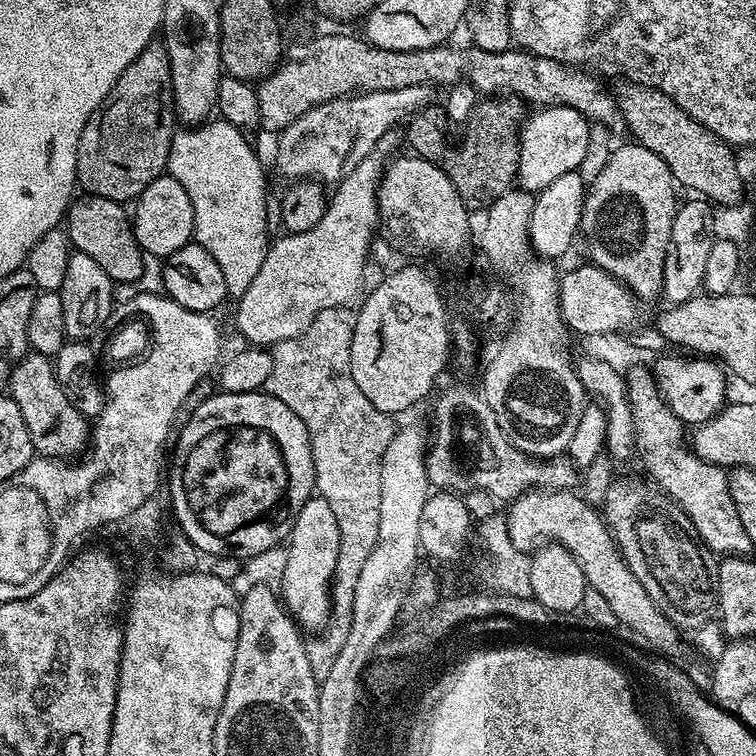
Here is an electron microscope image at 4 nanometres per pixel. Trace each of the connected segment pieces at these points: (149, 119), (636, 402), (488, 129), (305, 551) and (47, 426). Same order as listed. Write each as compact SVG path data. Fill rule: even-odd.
M153 42L122 70L122 78L118 78L110 94L86 122L76 155L79 187L90 196L135 201L154 178L165 175L167 155L177 128L170 58L163 43Z
M647 367L627 369L626 385L636 431L634 452L637 457L640 455L645 470L652 475L651 483L670 497L683 510L686 518L690 518L694 530L709 552L720 558L748 556L754 545L746 530L742 530L742 518L738 518L738 510L730 498L728 472L717 464L706 463L692 451L686 443L686 425L668 409Z
M514 96L484 98L477 103L472 116L466 122L468 137L461 148L448 148L448 140L444 137L446 117L443 107L423 108L409 116L404 136L415 155L432 160L440 165L440 169L454 182L454 190L458 190L458 198L470 210L486 210L502 194L517 183L516 171L520 165L520 129L526 119L525 101Z
M313 495L311 500L298 510L298 518L294 518L294 526L287 541L288 557L283 557L282 571L278 576L278 595L288 613L301 629L319 633L328 623L332 614L332 579L334 570L338 566L338 546L340 545L340 531L338 530L338 518L334 518L334 510L330 510L330 502L326 502L323 496Z
M29 351L12 365L7 377L7 395L22 410L26 430L30 430L33 449L44 458L68 458L71 452L83 453L90 444L90 420L72 405L56 381L56 369L47 356Z

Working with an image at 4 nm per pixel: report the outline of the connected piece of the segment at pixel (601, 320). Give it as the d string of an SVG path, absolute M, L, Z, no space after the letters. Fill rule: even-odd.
M583 262L577 268L559 277L560 281L560 317L565 325L581 337L590 335L610 335L612 333L627 333L637 323L636 307L638 301L631 290L616 280L606 270L597 264ZM636 320L636 321L635 321Z

